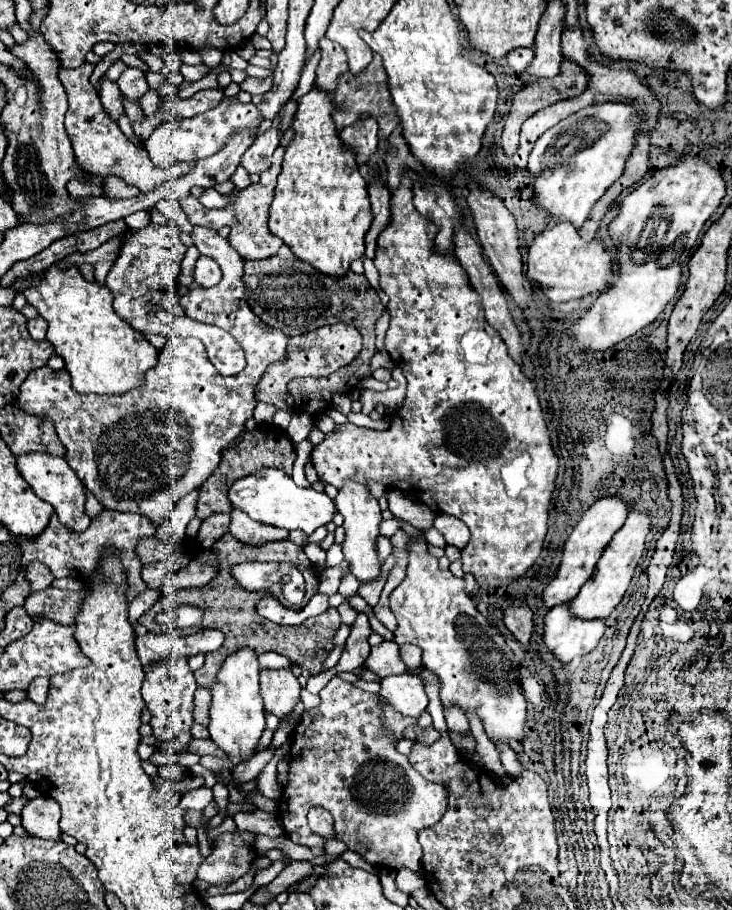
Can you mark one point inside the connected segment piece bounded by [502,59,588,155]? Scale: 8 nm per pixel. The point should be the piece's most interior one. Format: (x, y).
(572, 80)

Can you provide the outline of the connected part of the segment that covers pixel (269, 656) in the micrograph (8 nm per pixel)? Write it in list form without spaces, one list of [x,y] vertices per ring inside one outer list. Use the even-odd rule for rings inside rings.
[[[262,653],[258,655],[258,663],[260,663],[260,669],[292,669],[292,661],[280,653]]]

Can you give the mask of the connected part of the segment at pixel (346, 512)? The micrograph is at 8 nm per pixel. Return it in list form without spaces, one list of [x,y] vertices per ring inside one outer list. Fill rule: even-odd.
[[[346,481],[344,487],[338,491],[338,497],[334,499],[336,509],[344,517],[344,529],[346,529],[346,539],[342,543],[344,557],[350,563],[350,573],[360,581],[360,583],[372,583],[380,577],[380,563],[378,563],[378,551],[376,551],[376,539],[380,535],[380,507],[378,501],[370,495],[366,485]]]

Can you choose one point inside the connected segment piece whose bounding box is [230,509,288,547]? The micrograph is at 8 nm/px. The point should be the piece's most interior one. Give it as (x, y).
(242, 527)

